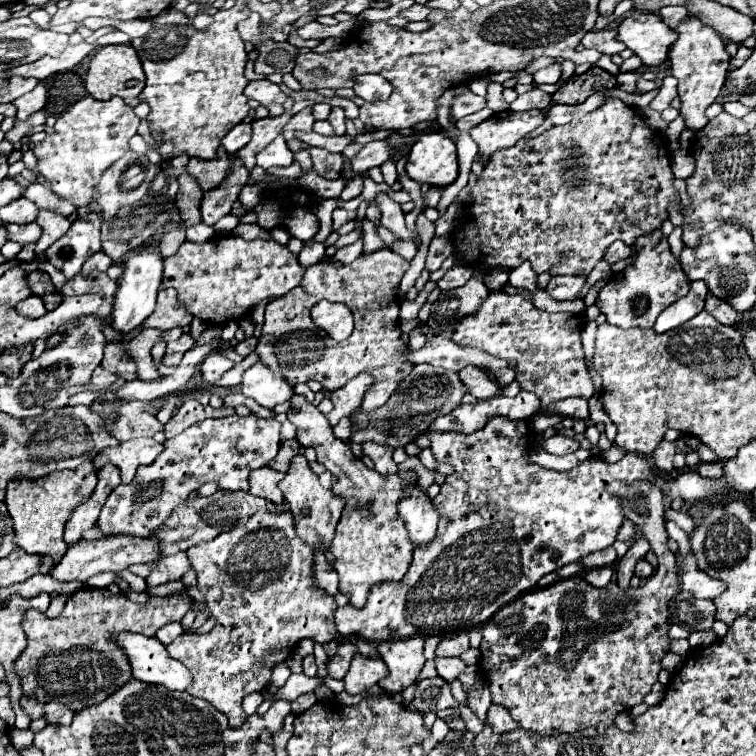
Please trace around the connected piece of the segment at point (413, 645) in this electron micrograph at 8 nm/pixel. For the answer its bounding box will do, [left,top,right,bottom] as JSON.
[378,637,424,695]

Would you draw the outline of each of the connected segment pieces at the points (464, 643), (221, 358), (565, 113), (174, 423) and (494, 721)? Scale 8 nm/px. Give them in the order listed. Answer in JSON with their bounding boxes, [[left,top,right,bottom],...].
[[436,631,470,657],[202,351,234,383],[544,93,606,125],[164,399,234,439],[486,705,518,733]]

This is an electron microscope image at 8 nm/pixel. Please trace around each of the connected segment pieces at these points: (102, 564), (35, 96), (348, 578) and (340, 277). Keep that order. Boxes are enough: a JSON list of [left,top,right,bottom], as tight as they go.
[[50,535,162,583],[12,85,48,119],[288,395,414,607],[256,247,412,427]]

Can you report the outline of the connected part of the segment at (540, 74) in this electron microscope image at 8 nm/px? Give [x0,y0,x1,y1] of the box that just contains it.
[534,63,562,85]

